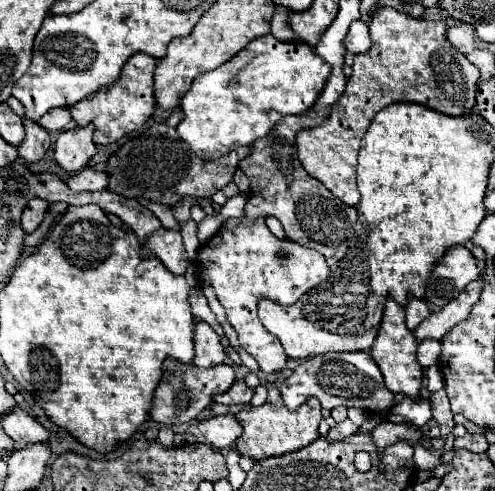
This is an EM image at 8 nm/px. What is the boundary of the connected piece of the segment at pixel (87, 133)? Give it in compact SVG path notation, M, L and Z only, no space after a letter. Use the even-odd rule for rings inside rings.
M93 125L63 131L55 145L55 161L67 173L79 173L97 153L93 143Z

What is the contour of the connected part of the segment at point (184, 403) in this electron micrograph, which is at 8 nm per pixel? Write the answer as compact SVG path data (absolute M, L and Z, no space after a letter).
M169 359L165 363L167 367L173 367L171 371L165 373L165 379L159 383L157 391L155 391L155 399L153 399L153 407L151 407L151 419L165 423L165 425L179 425L179 423L189 423L191 419L195 419L203 409L207 409L213 401L215 393L223 393L227 391L233 381L235 381L235 371L229 365L215 365L211 369L201 369L195 365L189 365L191 369L179 369L185 365L175 363L173 359Z

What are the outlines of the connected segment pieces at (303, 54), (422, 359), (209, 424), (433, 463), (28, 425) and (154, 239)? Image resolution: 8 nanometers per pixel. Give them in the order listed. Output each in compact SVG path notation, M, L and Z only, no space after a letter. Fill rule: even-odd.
M271 33L251 41L221 67L201 73L181 109L185 119L177 133L201 159L217 159L265 137L285 115L299 115L317 101L331 67L303 41L279 41Z
M421 341L419 343L419 351L417 351L417 359L423 368L429 368L432 365L437 365L441 355L441 341Z
M215 415L203 419L199 423L199 431L215 449L229 449L243 433L239 421L233 415Z
M421 443L415 445L415 466L417 470L433 471L440 463L443 457L443 451L435 451L435 449L425 449Z
M15 407L3 417L3 429L21 447L33 443L49 443L49 431L41 423L37 423L35 417L25 415L21 407Z
M159 229L159 233L153 233L147 237L147 241L141 245L141 257L157 257L171 273L185 275L189 257L181 241L179 229Z

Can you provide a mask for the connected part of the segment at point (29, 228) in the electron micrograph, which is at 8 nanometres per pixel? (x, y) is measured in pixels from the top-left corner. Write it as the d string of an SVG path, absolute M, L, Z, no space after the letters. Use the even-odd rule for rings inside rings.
M31 199L27 203L27 207L23 209L23 217L21 217L21 227L25 229L25 233L33 233L39 227L47 209L49 209L49 203L43 199Z

